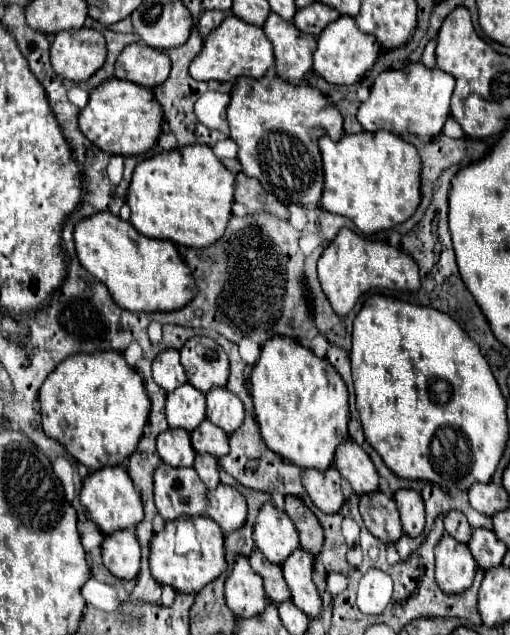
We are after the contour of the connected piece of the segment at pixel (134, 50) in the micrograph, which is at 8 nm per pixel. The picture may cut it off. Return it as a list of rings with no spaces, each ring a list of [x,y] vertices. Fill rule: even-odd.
[[[141,42],[125,46],[115,62],[115,78],[129,80],[145,88],[155,88],[157,84],[161,84],[169,76],[169,70],[169,56]]]

